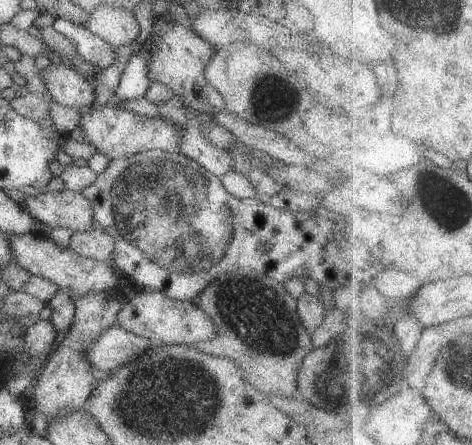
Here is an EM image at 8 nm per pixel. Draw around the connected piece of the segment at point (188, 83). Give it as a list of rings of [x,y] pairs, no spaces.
[[[160,17],[152,24],[152,31],[143,41],[142,48],[148,45],[151,47],[149,48],[148,64],[146,64],[146,68],[148,68],[146,76],[151,83],[164,84],[168,90],[172,90],[176,97],[180,96],[180,101],[184,105],[198,110],[200,113],[212,116],[224,109],[222,97],[203,75],[204,67],[215,53],[209,42],[198,36],[191,28],[186,28],[174,21],[166,22],[164,18]]]

